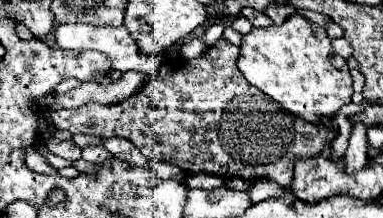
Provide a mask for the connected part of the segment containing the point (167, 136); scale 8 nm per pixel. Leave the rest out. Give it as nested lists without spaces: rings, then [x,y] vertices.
[[[219,39],[215,45],[197,59],[165,59],[157,73],[147,79],[147,83],[129,99],[117,105],[85,103],[77,109],[59,109],[51,111],[51,119],[57,129],[67,129],[71,133],[99,135],[103,139],[123,137],[129,139],[149,161],[163,161],[177,165],[185,173],[209,173],[223,179],[239,177],[247,183],[257,179],[269,179],[279,185],[293,183],[293,165],[301,159],[317,157],[325,145],[337,137],[327,125],[311,125],[301,117],[283,109],[277,101],[263,95],[241,77],[237,69],[237,57],[241,55],[239,47],[227,39]]]

